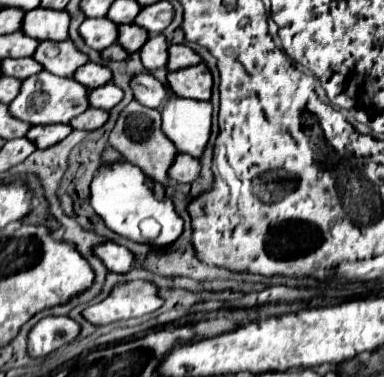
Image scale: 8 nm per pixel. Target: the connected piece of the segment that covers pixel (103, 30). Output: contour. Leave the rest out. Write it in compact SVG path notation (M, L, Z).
M103 17L103 19L85 19L79 27L79 33L83 35L85 43L91 47L91 49L97 49L97 51L103 51L107 49L109 45L113 45L117 41L117 23L113 23L111 19Z

